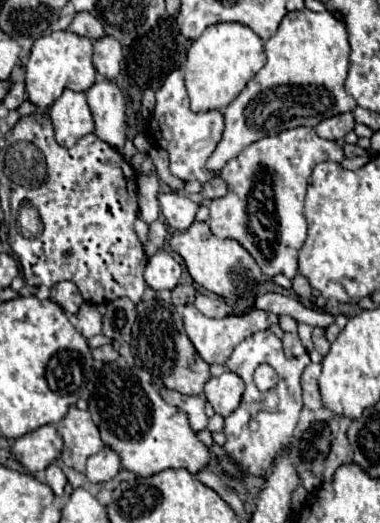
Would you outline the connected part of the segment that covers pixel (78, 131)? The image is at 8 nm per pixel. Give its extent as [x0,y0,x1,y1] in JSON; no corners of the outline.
[49,90,93,148]

